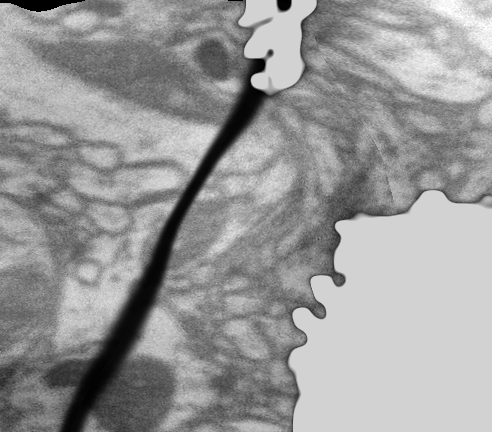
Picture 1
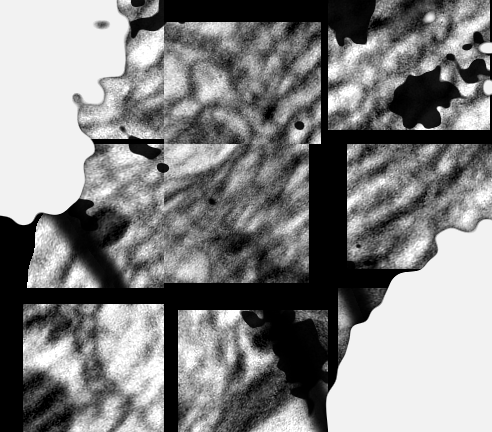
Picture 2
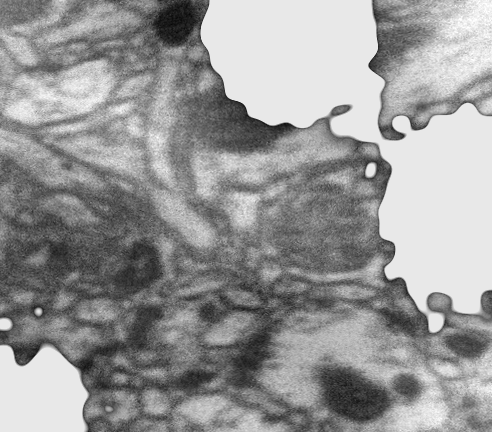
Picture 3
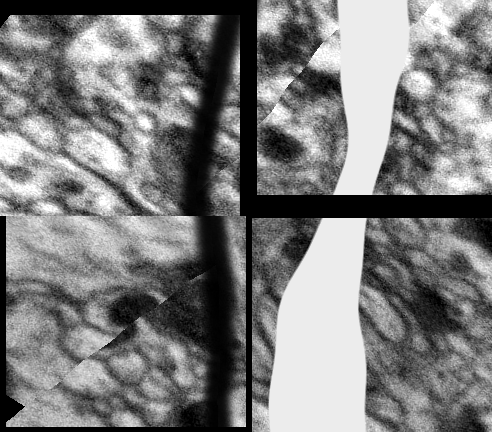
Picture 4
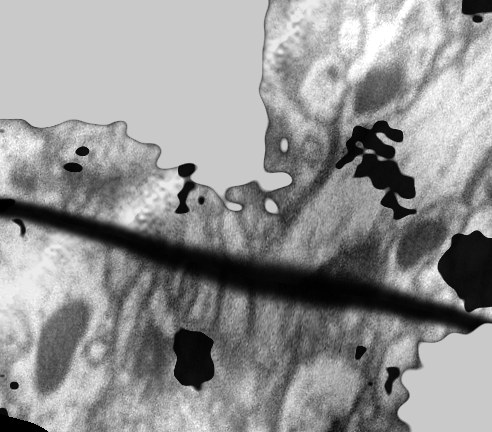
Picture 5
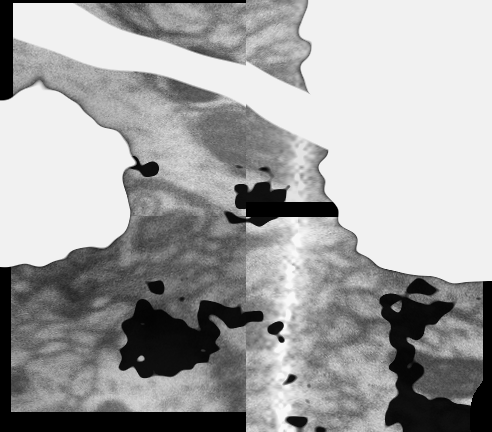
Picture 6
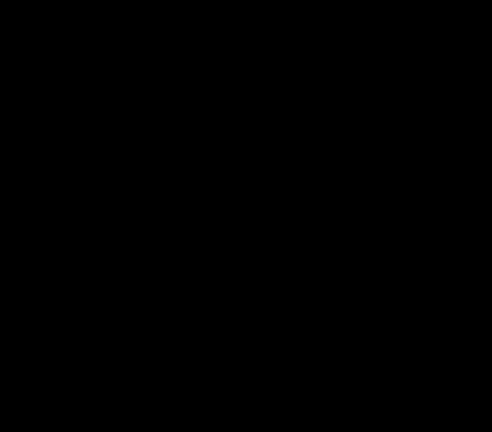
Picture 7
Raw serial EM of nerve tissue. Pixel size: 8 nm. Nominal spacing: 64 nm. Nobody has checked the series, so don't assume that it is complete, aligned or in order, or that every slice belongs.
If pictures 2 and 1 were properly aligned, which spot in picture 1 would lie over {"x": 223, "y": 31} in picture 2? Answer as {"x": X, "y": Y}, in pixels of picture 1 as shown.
{"x": 323, "y": 175}

